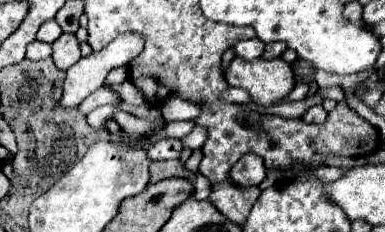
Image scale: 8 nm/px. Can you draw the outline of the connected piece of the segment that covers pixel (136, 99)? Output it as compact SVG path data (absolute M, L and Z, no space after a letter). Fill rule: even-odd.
M124 81L124 83L116 85L114 89L120 93L120 97L122 97L124 103L130 103L130 105L142 105L142 103L146 103L146 99L142 97L142 91L138 91L138 87L132 81Z

